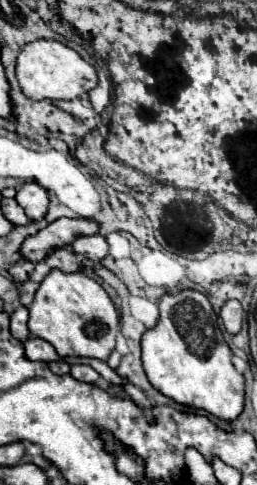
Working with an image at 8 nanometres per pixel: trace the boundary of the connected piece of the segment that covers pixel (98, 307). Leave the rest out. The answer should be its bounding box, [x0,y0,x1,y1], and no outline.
[29,269,119,361]

